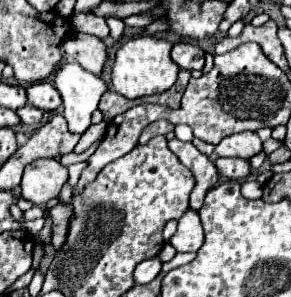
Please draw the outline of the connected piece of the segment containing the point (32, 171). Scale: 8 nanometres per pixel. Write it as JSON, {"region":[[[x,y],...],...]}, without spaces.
{"region":[[[44,158],[26,166],[20,188],[22,198],[34,202],[38,206],[60,194],[60,188],[68,180],[68,168],[64,168],[58,160]]]}

